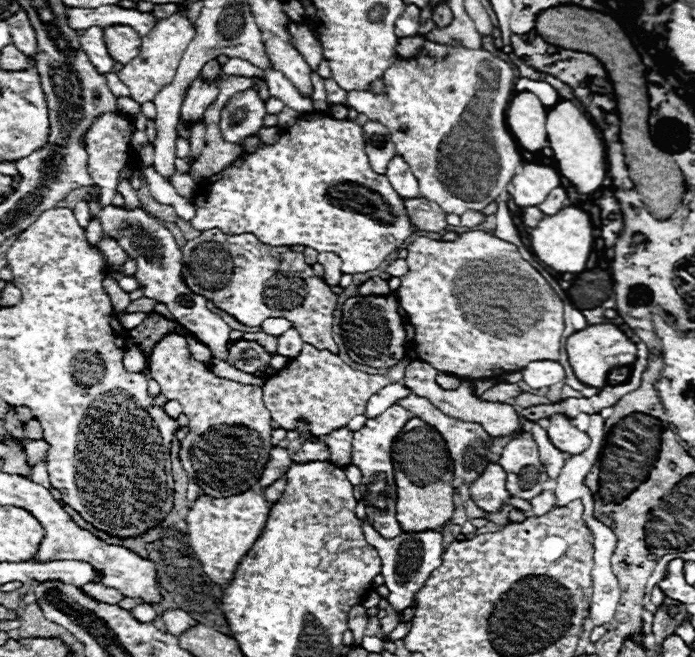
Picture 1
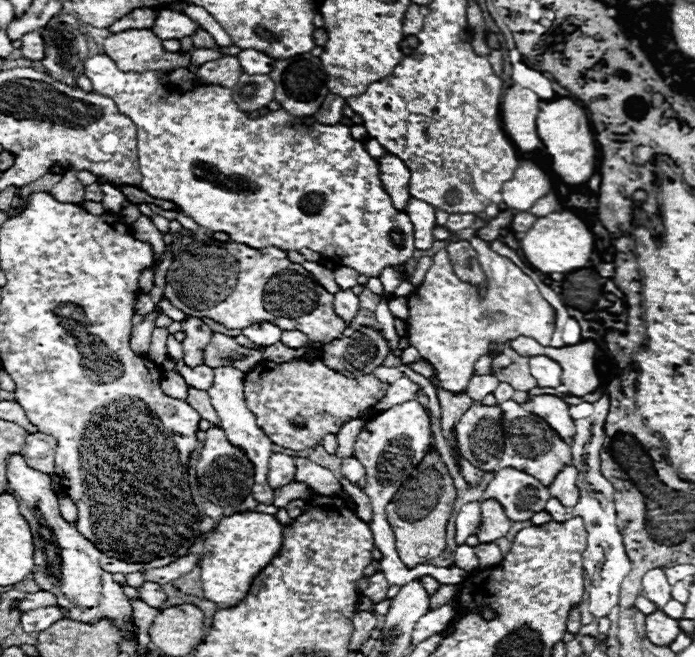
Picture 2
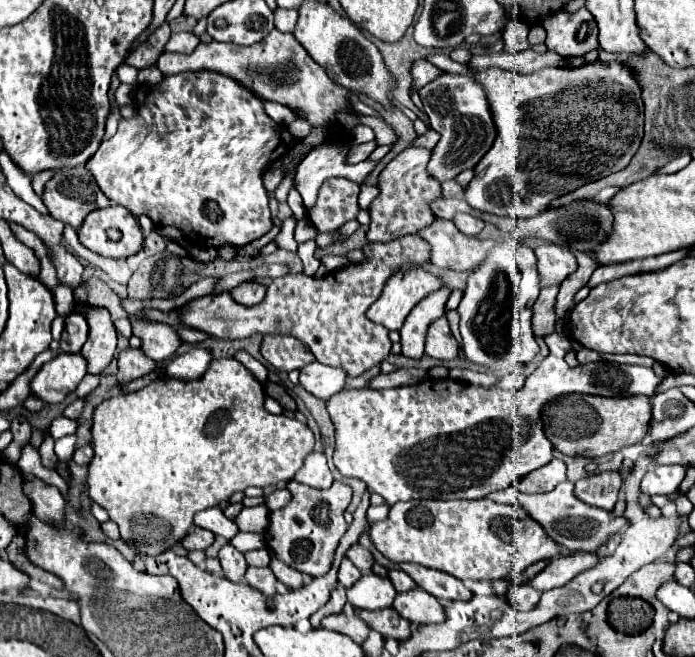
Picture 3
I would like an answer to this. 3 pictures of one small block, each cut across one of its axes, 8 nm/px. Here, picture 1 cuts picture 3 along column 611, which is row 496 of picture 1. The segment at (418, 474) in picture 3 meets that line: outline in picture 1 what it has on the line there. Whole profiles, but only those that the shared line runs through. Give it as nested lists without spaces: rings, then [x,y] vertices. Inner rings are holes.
[[[394,404],[388,410],[384,410],[378,418],[368,420],[358,432],[354,432],[354,440],[352,440],[352,460],[350,462],[362,472],[362,484],[358,486],[362,492],[362,500],[370,502],[366,504],[368,506],[366,520],[374,526],[374,530],[382,538],[396,538],[402,532],[396,520],[396,482],[394,482],[394,466],[392,466],[390,450],[392,450],[392,442],[396,434],[402,432],[402,426],[410,418],[414,418],[414,414]]]

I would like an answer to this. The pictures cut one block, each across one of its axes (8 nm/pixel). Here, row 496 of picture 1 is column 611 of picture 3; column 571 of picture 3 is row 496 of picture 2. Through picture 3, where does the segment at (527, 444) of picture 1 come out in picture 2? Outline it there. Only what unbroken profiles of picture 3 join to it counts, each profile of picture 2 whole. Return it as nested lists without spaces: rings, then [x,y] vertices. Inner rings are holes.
[[[504,468],[496,472],[486,486],[482,500],[486,498],[494,498],[496,502],[500,502],[504,514],[508,514],[512,522],[526,522],[536,512],[544,510],[550,494],[548,488],[530,474],[514,468]]]

